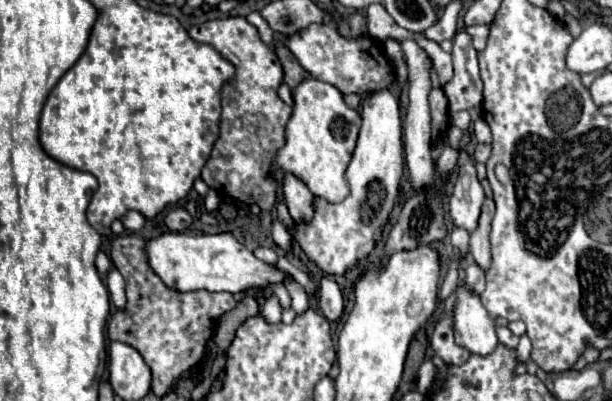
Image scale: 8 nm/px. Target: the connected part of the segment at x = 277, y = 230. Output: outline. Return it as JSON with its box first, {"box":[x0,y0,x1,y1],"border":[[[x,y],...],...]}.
{"box":[272,218,292,250],"border":[[[278,218],[272,220],[272,238],[274,238],[274,242],[276,242],[280,248],[284,248],[284,250],[290,248],[290,240],[292,240],[292,236],[290,236],[288,228],[286,228]]]}

